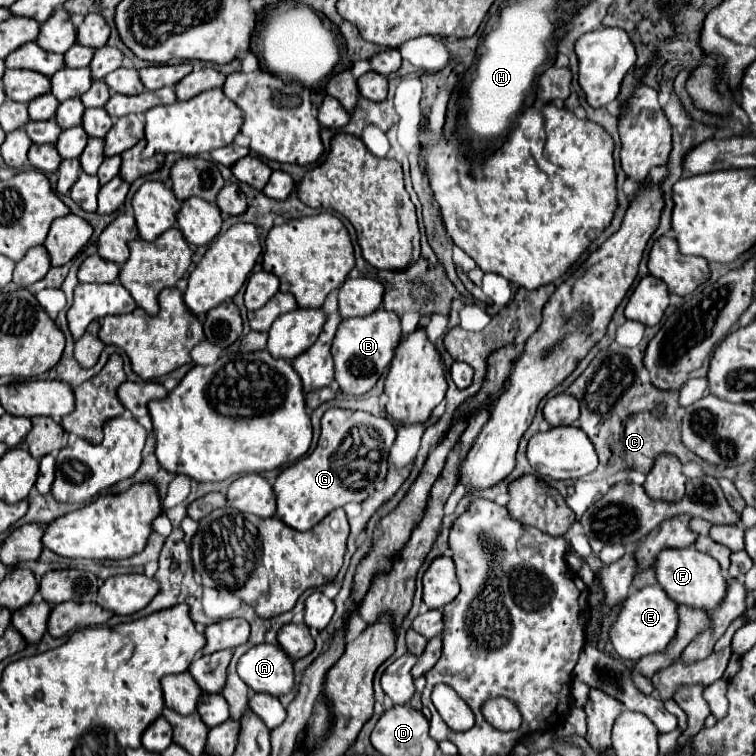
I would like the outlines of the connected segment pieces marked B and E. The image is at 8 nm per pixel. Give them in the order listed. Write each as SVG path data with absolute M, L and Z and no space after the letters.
M377 309L367 317L343 319L339 323L337 335L333 339L333 361L335 361L335 381L345 395L365 395L375 387L377 379L383 375L385 367L393 359L393 353L401 341L401 321L397 315Z
M659 585L643 587L631 593L619 609L617 619L611 623L609 639L619 657L637 661L645 655L663 651L677 631L677 603L673 603Z

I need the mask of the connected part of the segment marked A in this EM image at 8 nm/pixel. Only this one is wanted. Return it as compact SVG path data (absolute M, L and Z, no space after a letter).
M271 643L251 647L239 659L237 673L257 693L281 697L293 689L293 661Z

